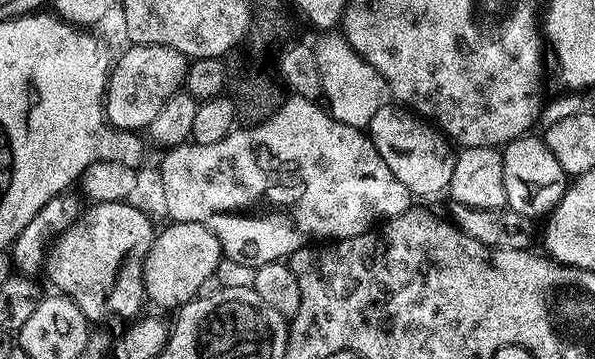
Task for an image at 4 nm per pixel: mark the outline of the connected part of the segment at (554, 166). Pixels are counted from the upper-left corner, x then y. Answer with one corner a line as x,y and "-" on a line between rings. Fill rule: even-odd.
528,134
516,138
502,149
504,160
504,188
507,190
508,209
528,218
538,219
548,215
562,198
567,187
567,175
559,160
547,148
544,139

